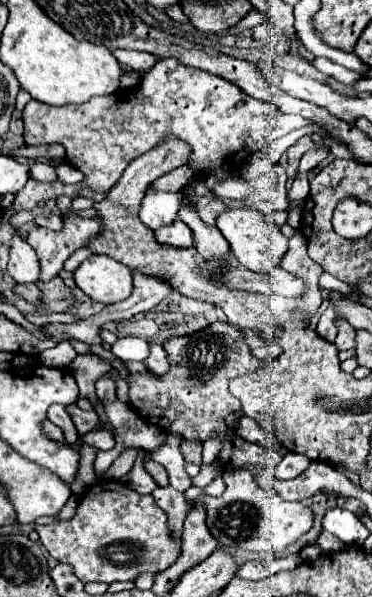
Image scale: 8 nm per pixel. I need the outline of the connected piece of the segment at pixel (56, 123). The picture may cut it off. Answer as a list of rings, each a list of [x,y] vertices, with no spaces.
[[[160,59],[148,73],[144,73],[140,85],[134,89],[122,89],[114,95],[92,97],[82,105],[64,105],[64,107],[50,107],[40,101],[30,101],[24,111],[24,141],[28,145],[42,145],[42,143],[62,143],[66,147],[66,161],[80,169],[86,175],[84,185],[96,193],[108,193],[116,181],[122,177],[124,169],[130,161],[140,157],[142,153],[156,147],[164,137],[176,135],[184,139],[192,149],[190,163],[202,173],[212,169],[238,169],[250,153],[256,153],[268,147],[274,139],[310,125],[310,121],[298,115],[286,115],[276,105],[258,101],[246,93],[242,93],[234,83],[200,71],[188,65],[182,65],[178,59]]]

